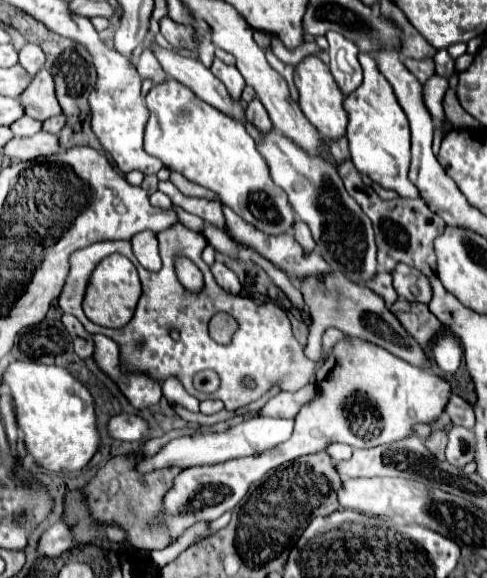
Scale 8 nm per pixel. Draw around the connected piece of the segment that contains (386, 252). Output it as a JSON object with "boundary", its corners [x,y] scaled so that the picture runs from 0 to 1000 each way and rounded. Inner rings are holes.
{"boundary":[[[721,280],[700,284],[696,291],[696,304],[708,315],[713,332],[729,343],[729,349],[745,360],[745,367],[762,377],[766,384],[766,398],[770,398],[770,415],[774,415],[774,457],[782,467],[791,471],[807,471],[815,464],[815,457],[836,457],[856,464],[860,471],[869,471],[873,478],[893,478],[893,464],[897,464],[897,450],[893,450],[893,408],[901,408],[901,401],[910,401],[914,384],[910,377],[893,374],[877,353],[856,343],[856,346],[782,346],[758,322],[745,318],[741,301],[729,294],[729,287]]]}

